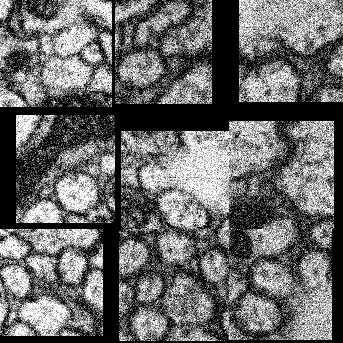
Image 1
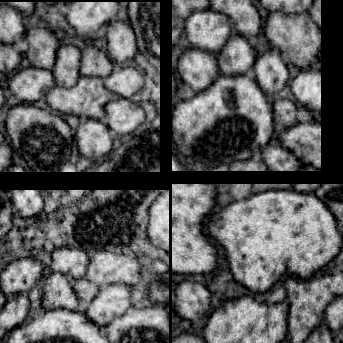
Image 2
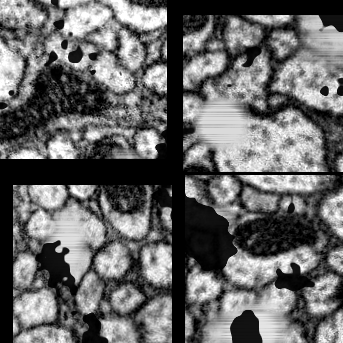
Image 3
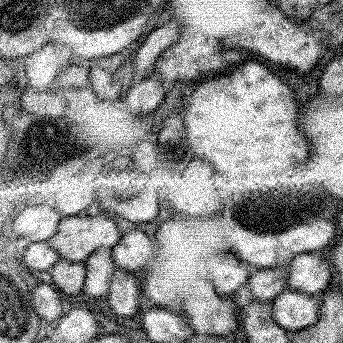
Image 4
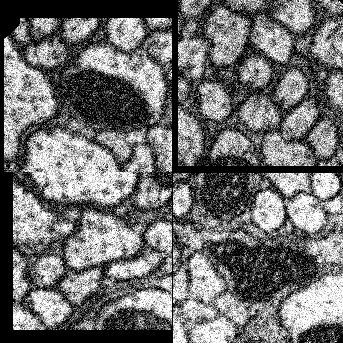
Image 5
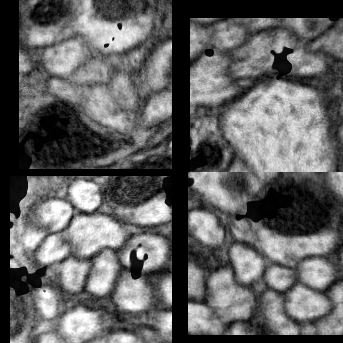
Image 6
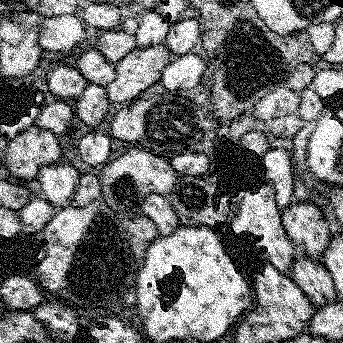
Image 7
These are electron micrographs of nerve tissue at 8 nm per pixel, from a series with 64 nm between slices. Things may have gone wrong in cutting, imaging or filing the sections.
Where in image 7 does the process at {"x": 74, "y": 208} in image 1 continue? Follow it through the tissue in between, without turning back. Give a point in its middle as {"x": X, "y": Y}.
{"x": 185, "y": 72}

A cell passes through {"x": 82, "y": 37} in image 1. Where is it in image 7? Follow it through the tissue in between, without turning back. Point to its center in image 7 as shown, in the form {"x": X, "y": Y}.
{"x": 330, "y": 85}

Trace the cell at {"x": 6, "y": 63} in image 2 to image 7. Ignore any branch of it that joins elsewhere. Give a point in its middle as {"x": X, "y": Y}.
{"x": 56, "y": 117}

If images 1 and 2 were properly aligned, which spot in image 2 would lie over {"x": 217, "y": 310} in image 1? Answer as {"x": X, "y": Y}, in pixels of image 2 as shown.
{"x": 265, "y": 28}

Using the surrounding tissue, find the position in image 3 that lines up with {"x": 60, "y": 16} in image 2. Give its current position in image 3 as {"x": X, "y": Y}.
{"x": 59, "y": 314}

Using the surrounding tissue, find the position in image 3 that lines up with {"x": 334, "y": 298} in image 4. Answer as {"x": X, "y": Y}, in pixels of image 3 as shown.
{"x": 299, "y": 324}

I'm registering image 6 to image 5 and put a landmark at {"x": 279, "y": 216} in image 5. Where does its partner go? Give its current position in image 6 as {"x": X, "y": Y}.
{"x": 72, "y": 197}

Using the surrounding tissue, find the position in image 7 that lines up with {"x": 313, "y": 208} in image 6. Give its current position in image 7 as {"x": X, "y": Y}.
{"x": 96, "y": 284}

